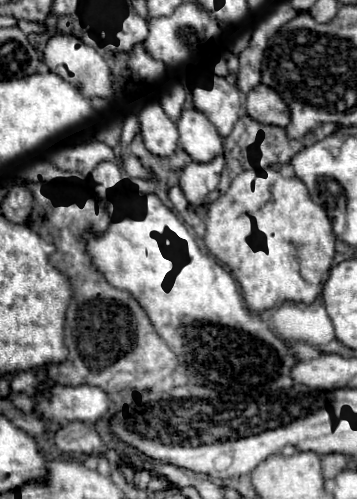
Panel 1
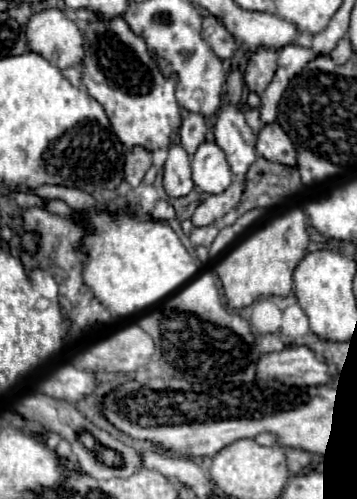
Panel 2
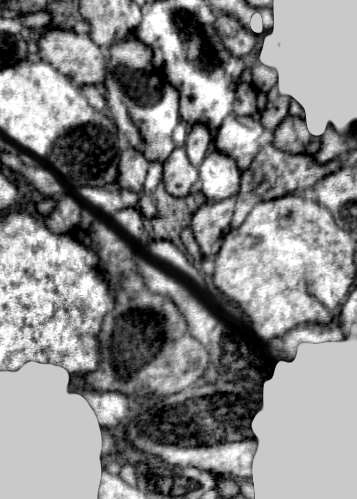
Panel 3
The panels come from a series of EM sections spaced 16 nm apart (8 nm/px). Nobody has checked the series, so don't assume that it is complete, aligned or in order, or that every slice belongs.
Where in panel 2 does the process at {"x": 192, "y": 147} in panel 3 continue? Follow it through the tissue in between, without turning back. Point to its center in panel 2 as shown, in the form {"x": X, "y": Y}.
{"x": 192, "y": 132}

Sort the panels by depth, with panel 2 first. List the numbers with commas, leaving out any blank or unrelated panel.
2, 1, 3

